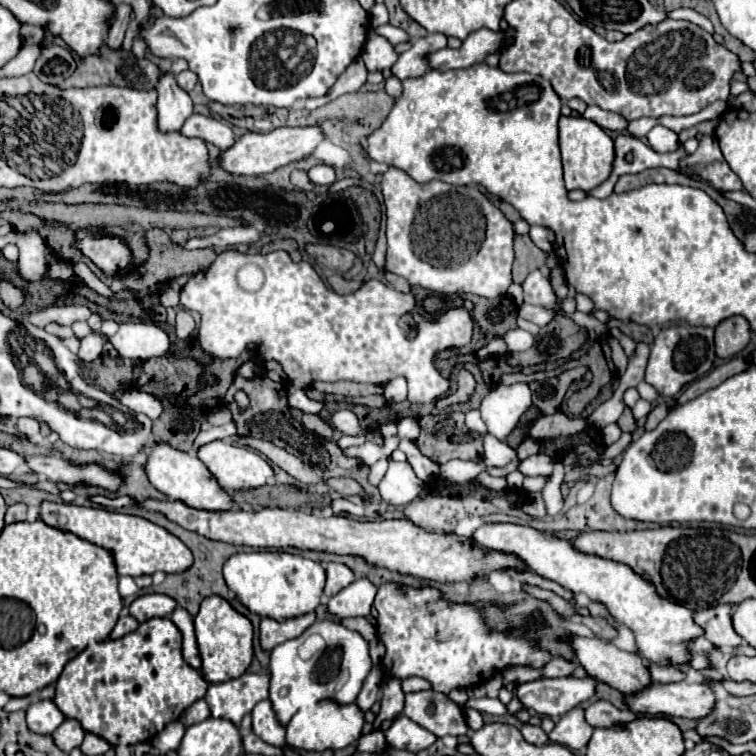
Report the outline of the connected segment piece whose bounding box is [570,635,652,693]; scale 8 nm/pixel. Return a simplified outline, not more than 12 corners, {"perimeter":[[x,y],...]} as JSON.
{"perimeter":[[570,637],[574,659],[620,693],[650,685],[640,655]]}

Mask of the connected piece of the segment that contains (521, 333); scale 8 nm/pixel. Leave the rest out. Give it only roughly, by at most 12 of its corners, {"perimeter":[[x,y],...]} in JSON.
{"perimeter":[[524,329],[504,333],[508,353],[530,349],[534,337]]}

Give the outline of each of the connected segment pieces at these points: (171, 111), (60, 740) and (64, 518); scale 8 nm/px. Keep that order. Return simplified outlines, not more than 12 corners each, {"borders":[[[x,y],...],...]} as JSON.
{"borders":[[[172,73],[156,85],[160,131],[178,131],[192,115],[192,99]],[[66,719],[54,733],[54,743],[64,753],[80,747],[84,729]],[[40,503],[50,527],[110,551],[118,575],[184,573],[190,549],[142,517]]]}

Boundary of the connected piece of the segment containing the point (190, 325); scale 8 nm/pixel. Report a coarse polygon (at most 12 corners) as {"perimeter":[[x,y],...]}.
{"perimeter":[[187,310],[176,315],[176,335],[184,340],[195,329]]}

